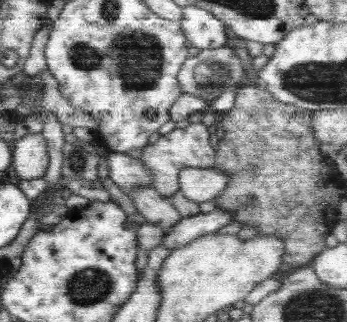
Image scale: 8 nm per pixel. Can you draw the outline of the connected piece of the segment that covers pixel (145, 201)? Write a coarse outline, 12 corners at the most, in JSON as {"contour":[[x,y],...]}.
{"contour":[[152,187],[127,195],[137,212],[162,229],[182,217],[169,199]]}

